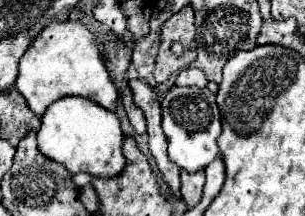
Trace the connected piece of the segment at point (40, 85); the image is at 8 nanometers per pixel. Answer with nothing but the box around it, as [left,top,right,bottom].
[16,22,118,118]

